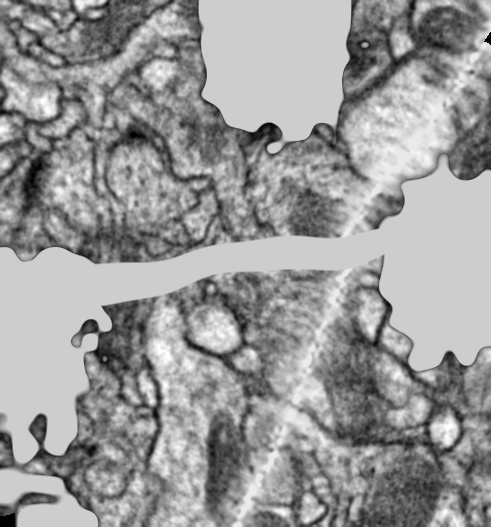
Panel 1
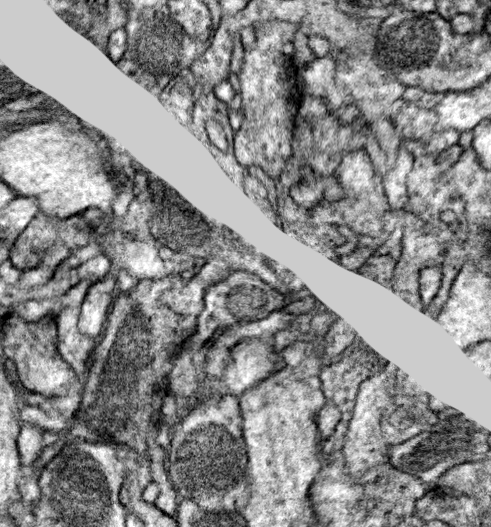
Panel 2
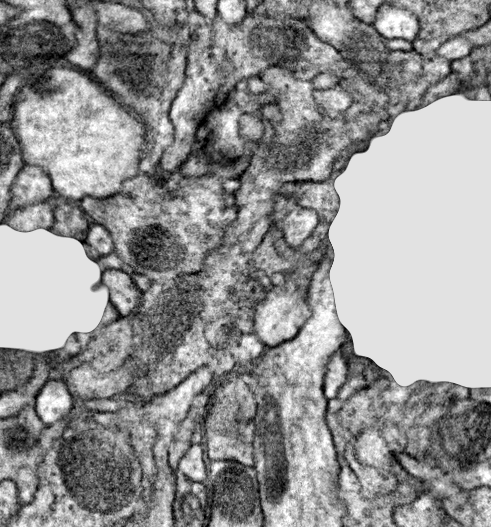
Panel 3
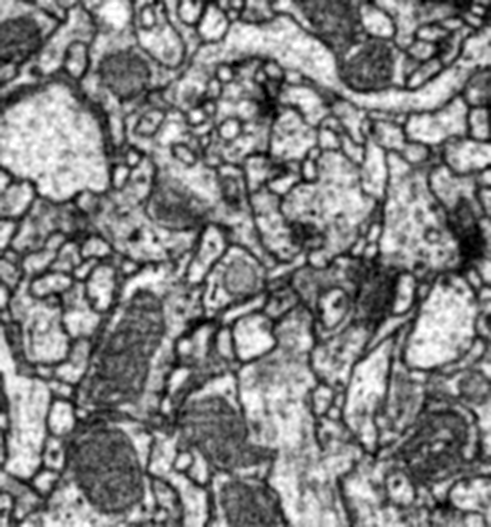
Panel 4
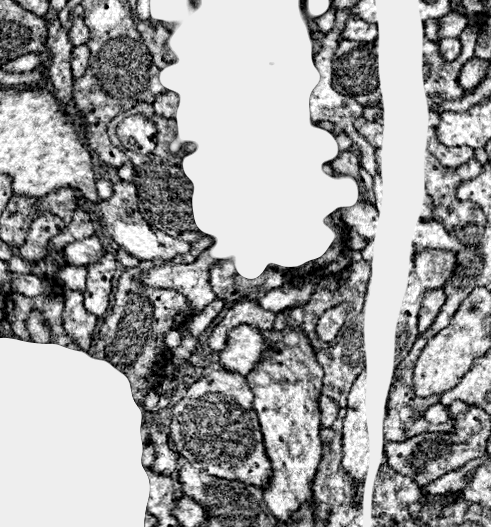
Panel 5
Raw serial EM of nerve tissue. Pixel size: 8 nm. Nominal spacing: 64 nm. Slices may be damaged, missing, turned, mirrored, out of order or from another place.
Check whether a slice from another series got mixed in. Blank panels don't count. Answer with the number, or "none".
none

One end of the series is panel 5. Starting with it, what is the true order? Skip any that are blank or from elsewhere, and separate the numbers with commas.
5, 2, 4, 1, 3

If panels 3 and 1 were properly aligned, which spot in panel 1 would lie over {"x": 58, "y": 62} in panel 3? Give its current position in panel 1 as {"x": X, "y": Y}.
{"x": 424, "y": 51}

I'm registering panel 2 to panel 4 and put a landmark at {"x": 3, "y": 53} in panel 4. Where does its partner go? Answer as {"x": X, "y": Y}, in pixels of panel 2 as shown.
{"x": 7, "y": 93}

